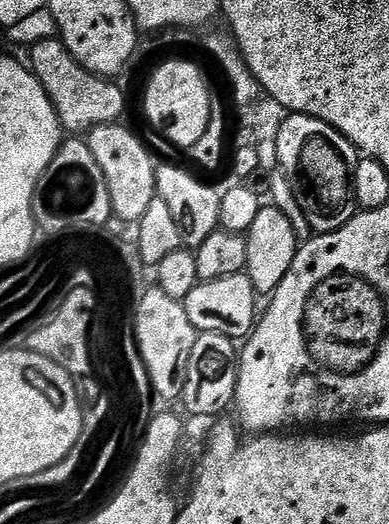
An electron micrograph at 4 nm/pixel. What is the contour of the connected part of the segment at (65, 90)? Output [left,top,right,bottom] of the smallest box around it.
[29,38,127,134]

